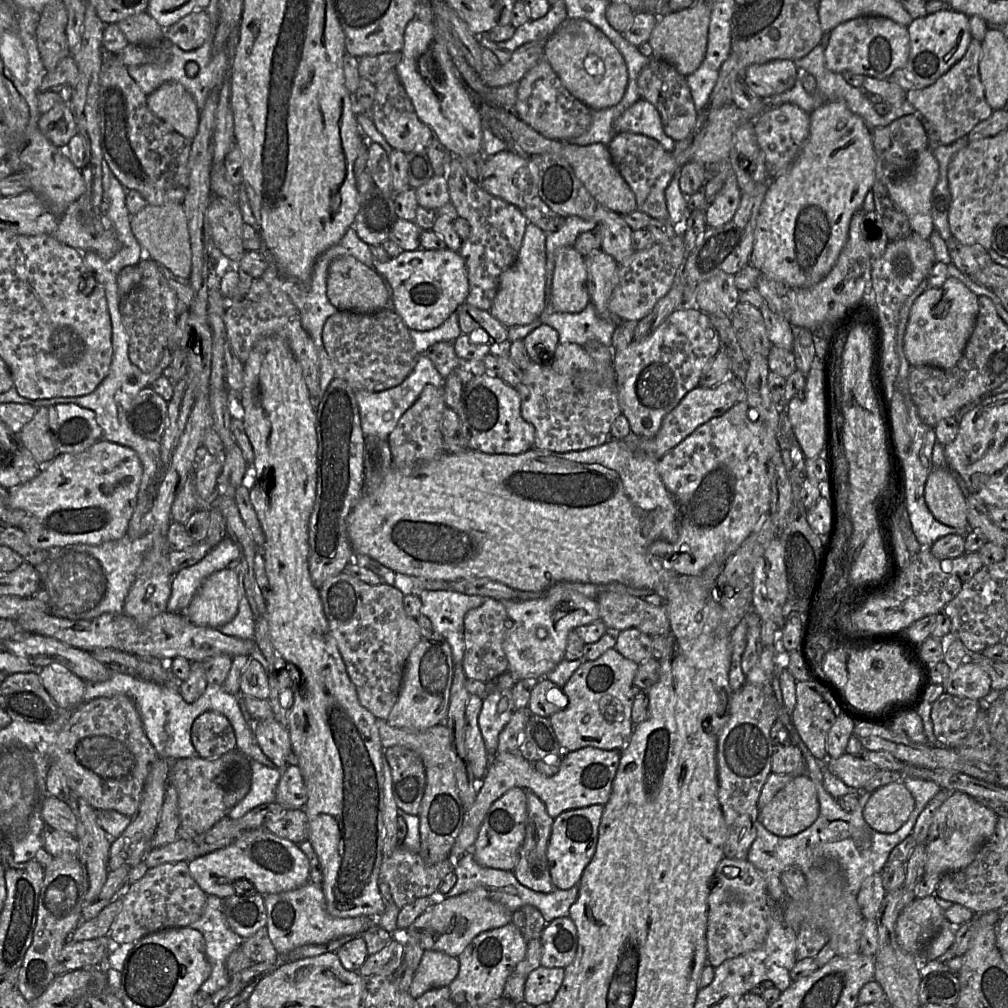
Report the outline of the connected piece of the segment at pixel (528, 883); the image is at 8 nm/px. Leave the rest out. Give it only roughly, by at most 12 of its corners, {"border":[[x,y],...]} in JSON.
{"border":[[526,790],[525,837],[513,873],[555,889],[546,855],[554,819]]}

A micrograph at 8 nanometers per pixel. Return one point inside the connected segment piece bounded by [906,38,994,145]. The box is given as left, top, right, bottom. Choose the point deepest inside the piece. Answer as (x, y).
(955, 103)

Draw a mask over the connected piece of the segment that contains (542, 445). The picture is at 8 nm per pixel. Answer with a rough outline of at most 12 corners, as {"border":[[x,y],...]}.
{"border":[[559,343],[516,390],[534,448],[580,451],[612,439],[617,386],[573,383],[594,364]]}

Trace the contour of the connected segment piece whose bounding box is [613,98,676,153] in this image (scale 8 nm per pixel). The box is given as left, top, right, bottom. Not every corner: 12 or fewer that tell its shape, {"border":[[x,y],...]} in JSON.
{"border":[[640,98],[613,122],[615,134],[657,140],[673,153],[656,108]]}

